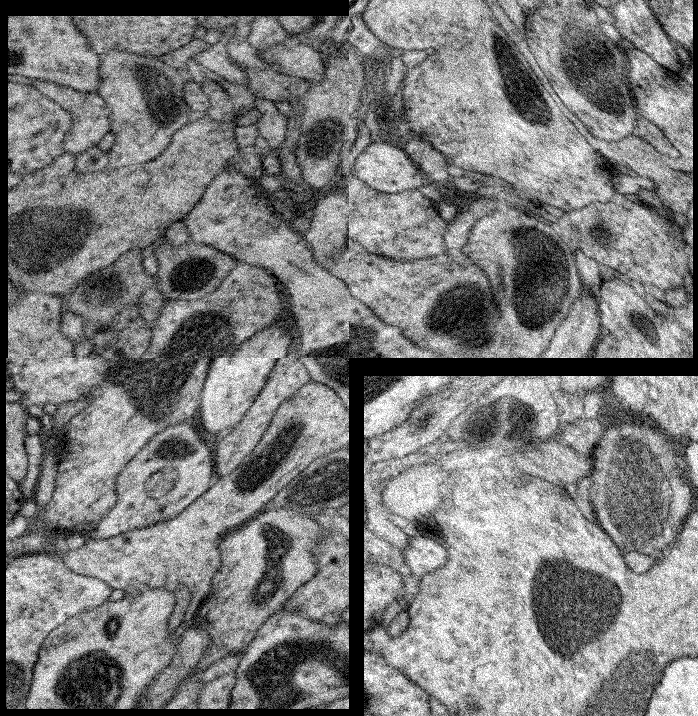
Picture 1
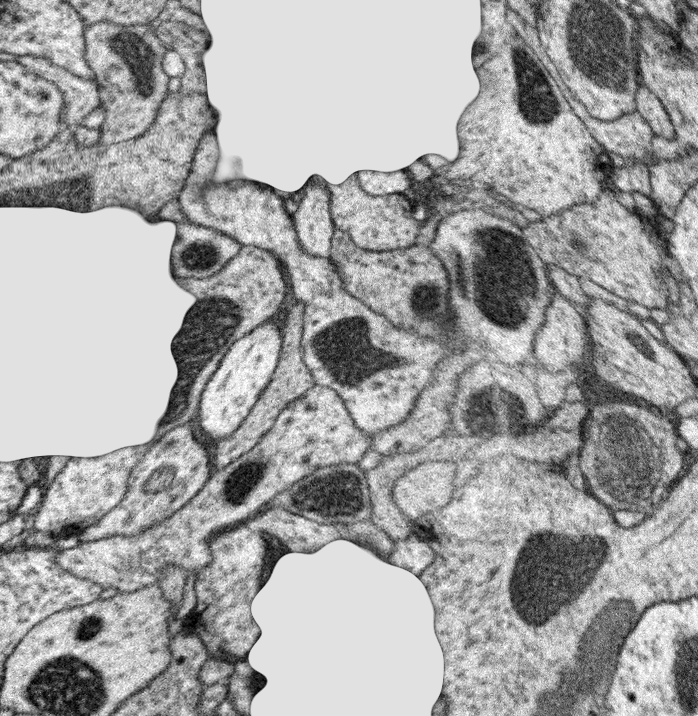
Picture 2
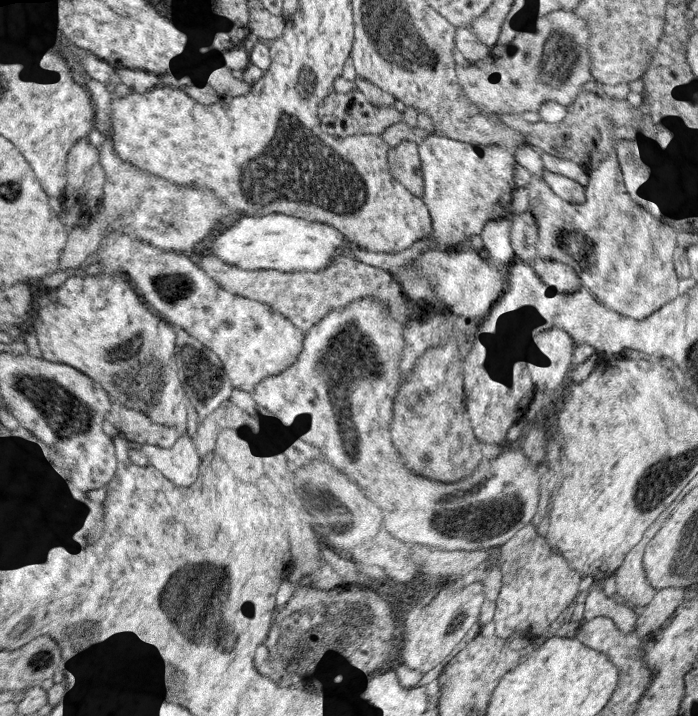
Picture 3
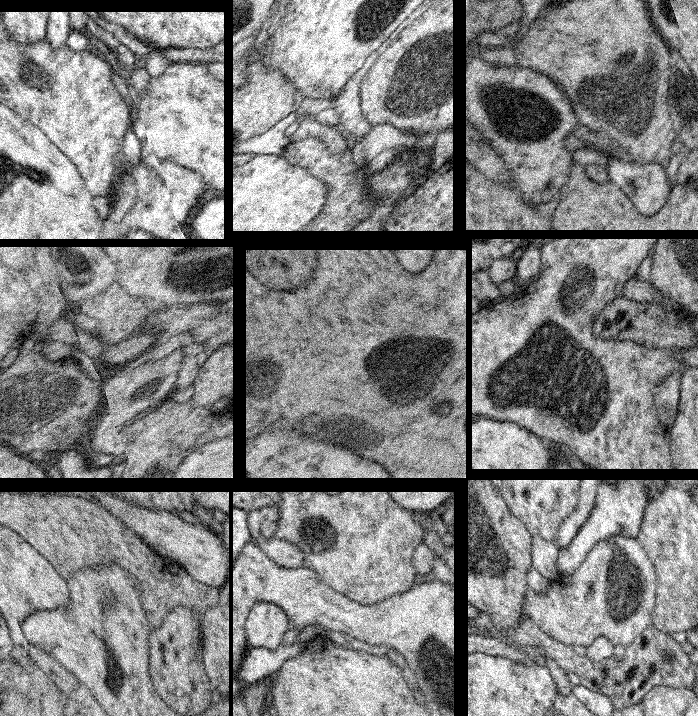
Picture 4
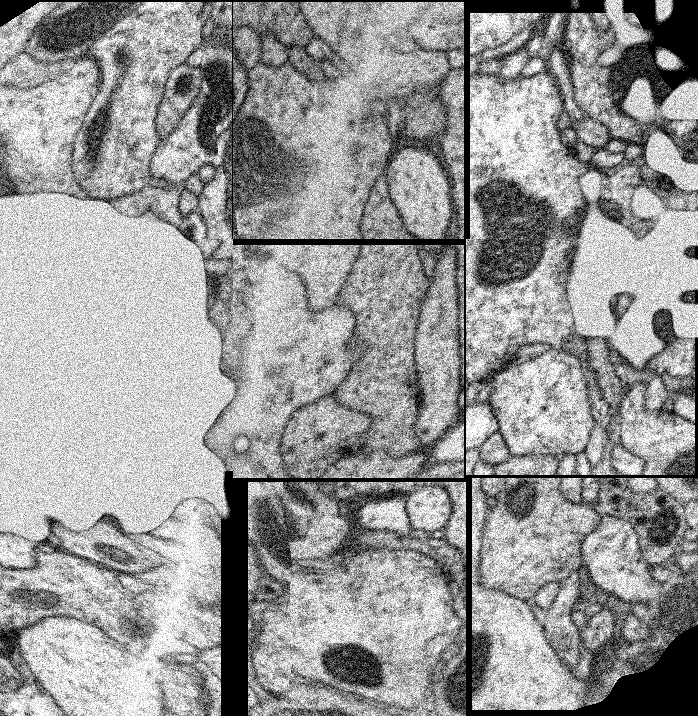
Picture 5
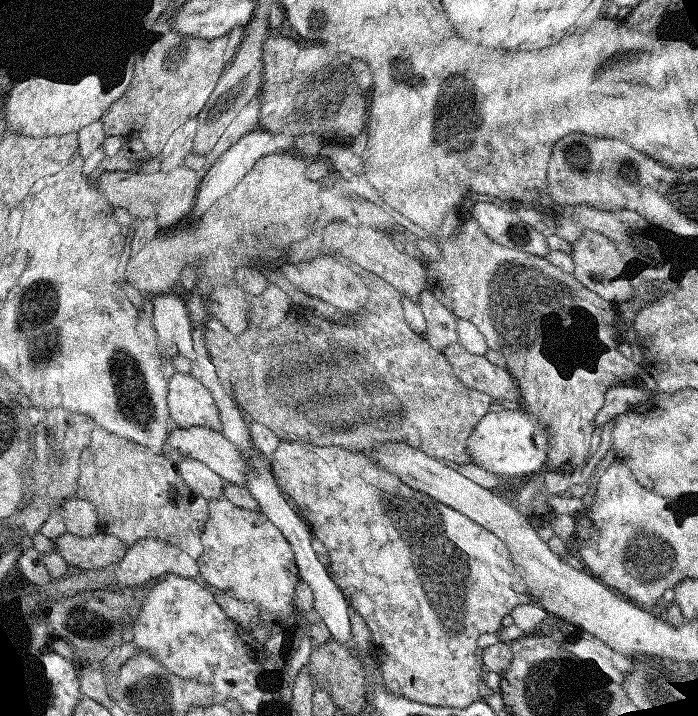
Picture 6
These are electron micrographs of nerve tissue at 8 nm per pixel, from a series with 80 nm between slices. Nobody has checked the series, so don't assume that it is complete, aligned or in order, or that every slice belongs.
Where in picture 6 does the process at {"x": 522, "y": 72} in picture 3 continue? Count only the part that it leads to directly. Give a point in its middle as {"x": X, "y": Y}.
{"x": 155, "y": 701}

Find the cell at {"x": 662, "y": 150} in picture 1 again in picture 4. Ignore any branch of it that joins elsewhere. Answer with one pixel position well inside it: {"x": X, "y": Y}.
{"x": 384, "y": 138}

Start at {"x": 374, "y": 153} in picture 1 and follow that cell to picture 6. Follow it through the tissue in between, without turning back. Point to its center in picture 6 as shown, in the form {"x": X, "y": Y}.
{"x": 191, "y": 405}

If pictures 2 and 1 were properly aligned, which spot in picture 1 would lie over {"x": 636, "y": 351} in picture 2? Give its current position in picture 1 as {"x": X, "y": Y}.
{"x": 638, "y": 335}

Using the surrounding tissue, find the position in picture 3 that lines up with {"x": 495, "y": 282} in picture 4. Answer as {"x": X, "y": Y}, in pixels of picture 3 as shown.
{"x": 232, "y": 74}

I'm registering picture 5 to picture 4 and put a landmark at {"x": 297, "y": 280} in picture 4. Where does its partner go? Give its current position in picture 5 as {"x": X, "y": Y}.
{"x": 94, "y": 181}

